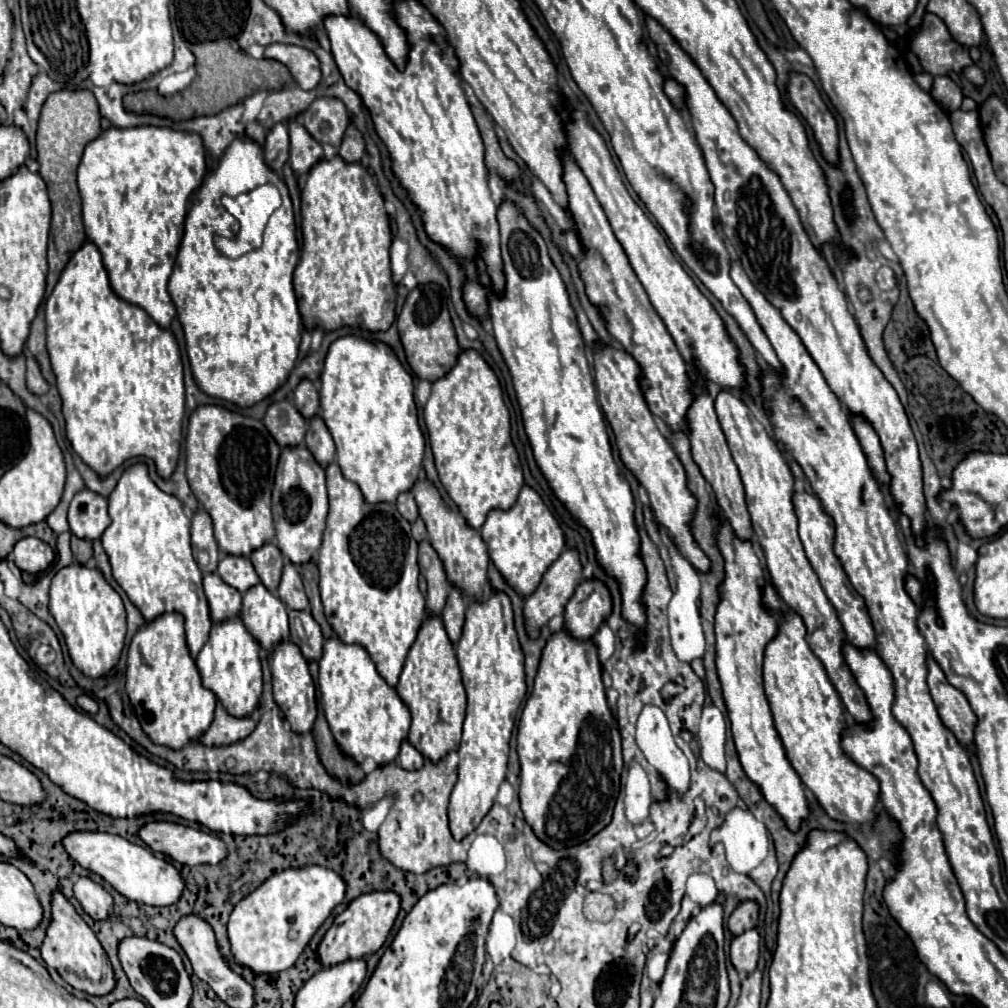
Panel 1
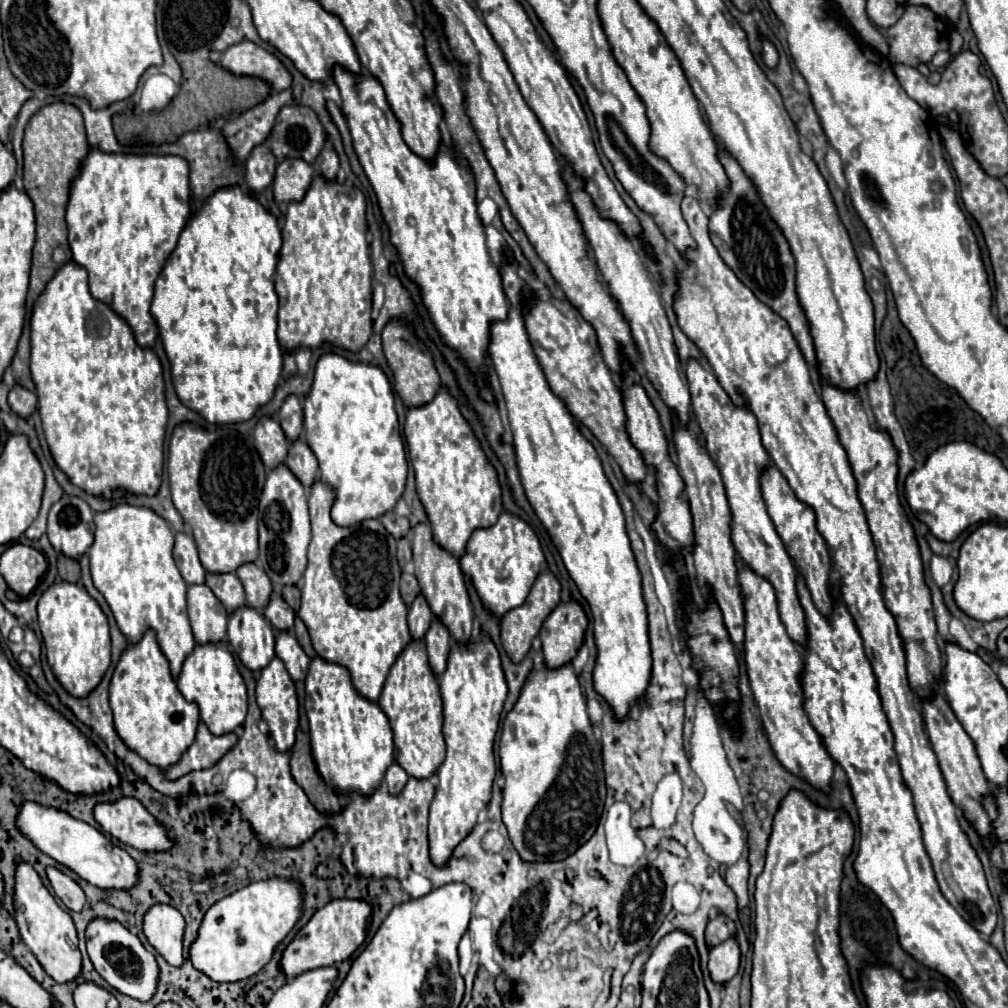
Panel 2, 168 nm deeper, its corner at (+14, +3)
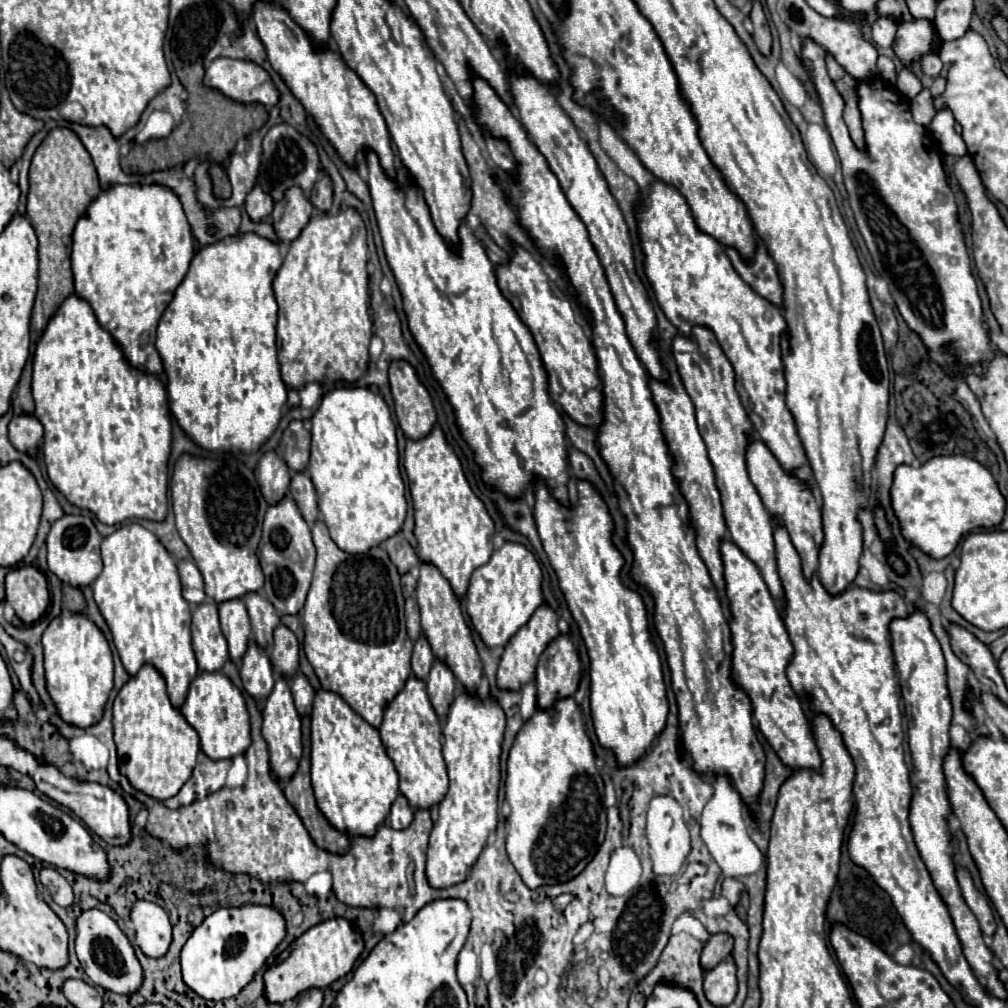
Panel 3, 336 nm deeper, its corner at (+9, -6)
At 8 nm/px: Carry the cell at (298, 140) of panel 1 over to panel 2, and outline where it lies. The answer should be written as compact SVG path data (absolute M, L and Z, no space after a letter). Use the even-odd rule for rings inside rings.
M284 160L276 168L276 178L272 184L274 200L280 202L300 202L308 192L314 178L314 168L304 160Z

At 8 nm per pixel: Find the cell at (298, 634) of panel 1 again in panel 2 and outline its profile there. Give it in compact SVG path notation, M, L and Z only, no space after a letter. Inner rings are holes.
M278 632L276 634L276 656L282 658L286 664L286 670L294 682L304 680L308 674L310 658L304 654L300 644L290 632Z

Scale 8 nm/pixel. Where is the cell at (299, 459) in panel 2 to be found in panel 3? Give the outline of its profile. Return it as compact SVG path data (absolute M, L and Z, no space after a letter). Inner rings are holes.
M295 473L291 479L291 495L297 499L297 505L301 507L301 513L305 515L305 521L313 525L319 519L319 503L317 503L317 491L313 487L313 481L307 473Z

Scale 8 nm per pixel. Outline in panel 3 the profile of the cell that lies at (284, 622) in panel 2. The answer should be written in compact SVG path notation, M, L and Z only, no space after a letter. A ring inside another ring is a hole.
M279 625L273 633L273 645L269 647L269 657L273 659L273 669L285 677L291 677L297 673L299 665L299 641L295 633Z

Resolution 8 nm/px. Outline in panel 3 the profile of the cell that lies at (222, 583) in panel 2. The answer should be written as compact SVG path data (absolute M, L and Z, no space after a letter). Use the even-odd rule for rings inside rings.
M229 599L219 603L219 619L223 635L229 643L229 655L231 661L239 663L241 655L245 653L245 643L249 643L251 635L251 623L249 613L241 599Z

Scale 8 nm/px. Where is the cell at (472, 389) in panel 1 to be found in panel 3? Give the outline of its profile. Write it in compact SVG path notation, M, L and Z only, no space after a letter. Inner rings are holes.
M439 423L421 439L407 439L405 447L405 471L409 477L409 491L415 505L415 537L419 541L419 559L433 563L443 577L449 579L457 597L465 595L467 583L471 573L485 565L493 553L493 539L495 539L495 521L491 519L485 503L473 493L459 457L455 455L451 443L447 441Z

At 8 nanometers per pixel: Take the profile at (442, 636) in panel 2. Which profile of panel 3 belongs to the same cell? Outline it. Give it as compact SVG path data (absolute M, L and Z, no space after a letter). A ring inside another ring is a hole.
M435 659L433 667L425 679L427 685L427 693L431 699L431 705L435 709L435 713L439 715L439 719L443 721L453 697L455 697L455 689L457 689L457 679L453 675L453 671L447 667L445 661Z

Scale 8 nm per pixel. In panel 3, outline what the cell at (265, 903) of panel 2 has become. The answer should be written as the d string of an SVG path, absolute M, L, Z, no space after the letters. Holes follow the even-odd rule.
M241 905L217 909L187 939L181 951L181 969L185 983L203 999L235 997L271 957L287 935L283 913L273 905Z

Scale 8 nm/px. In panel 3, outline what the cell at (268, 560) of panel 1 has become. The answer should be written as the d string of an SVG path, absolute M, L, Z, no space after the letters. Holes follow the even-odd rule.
M247 593L243 597L243 603L249 611L251 617L251 627L253 627L253 637L257 639L257 643L261 643L261 647L269 647L269 639L273 639L273 629L281 623L279 615L273 607L273 603L267 601L267 597L263 597L261 593Z

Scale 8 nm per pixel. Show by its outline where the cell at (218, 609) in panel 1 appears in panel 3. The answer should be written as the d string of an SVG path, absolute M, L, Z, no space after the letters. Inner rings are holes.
M201 603L193 611L193 651L201 671L219 671L229 659L227 639L221 633L217 605Z

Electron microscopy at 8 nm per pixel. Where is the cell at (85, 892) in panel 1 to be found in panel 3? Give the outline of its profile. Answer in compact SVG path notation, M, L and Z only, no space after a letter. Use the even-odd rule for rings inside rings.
M45 867L41 869L41 883L49 889L49 893L53 895L53 901L61 907L71 907L73 905L73 889L71 885L57 873L57 869L53 867Z

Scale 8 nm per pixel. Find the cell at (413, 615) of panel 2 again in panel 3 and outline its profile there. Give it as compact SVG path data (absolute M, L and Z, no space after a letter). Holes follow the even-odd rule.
M421 635L415 641L415 647L413 647L413 675L419 677L419 679L427 679L429 669L431 669L431 663L433 663L431 645L429 645L427 637Z

